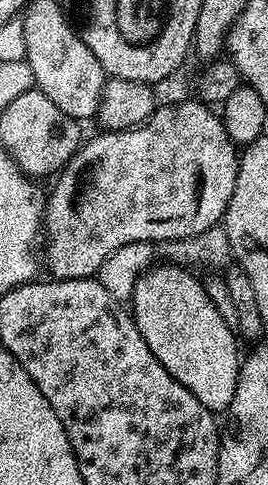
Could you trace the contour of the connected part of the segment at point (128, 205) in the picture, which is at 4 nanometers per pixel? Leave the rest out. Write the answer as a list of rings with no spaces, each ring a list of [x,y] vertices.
[[[201,100],[182,101],[179,105],[159,104],[155,108],[154,114],[138,128],[102,131],[99,134],[99,137],[94,137],[91,141],[89,138],[79,148],[74,158],[67,163],[65,169],[57,174],[56,180],[53,182],[53,184],[55,183],[54,190],[49,190],[48,193],[44,218],[44,265],[45,268],[46,265],[50,268],[49,276],[60,281],[80,279],[81,277],[93,278],[106,257],[124,244],[136,243],[137,241],[149,243],[185,241],[187,237],[195,237],[204,231],[215,228],[225,218],[228,199],[232,199],[232,191],[236,187],[239,150],[236,148],[233,139],[228,135],[221,116]]]

